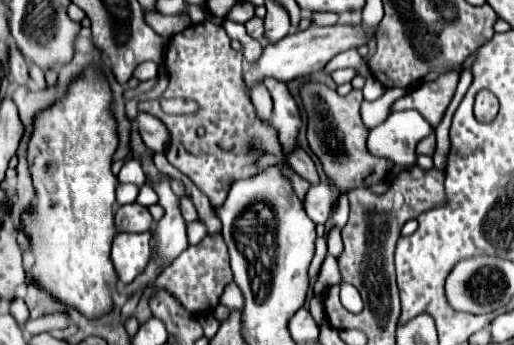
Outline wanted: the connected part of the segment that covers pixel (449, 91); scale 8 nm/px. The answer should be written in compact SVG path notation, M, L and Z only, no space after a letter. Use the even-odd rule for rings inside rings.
M456 72L440 74L436 80L422 82L418 88L398 98L392 104L392 112L418 110L426 118L426 122L430 122L430 126L438 126L456 92L456 84L458 84Z

